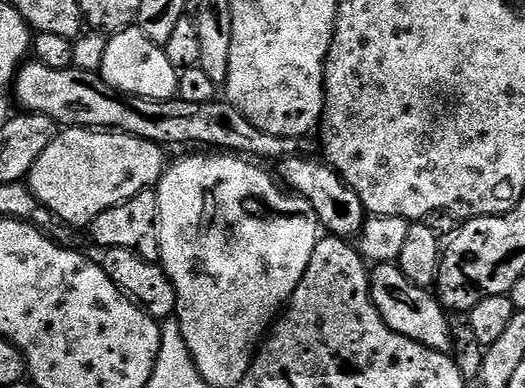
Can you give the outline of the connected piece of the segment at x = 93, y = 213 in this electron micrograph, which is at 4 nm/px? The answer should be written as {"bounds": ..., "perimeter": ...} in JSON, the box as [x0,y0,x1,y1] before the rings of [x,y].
{"bounds":[26,127,165,227],"perimeter":[[[68,127],[57,132],[46,151],[38,155],[34,167],[28,172],[26,184],[57,222],[73,227],[88,227],[95,217],[102,215],[102,211],[138,195],[143,189],[153,188],[164,176],[164,153],[165,150],[161,146],[129,133]]]}

